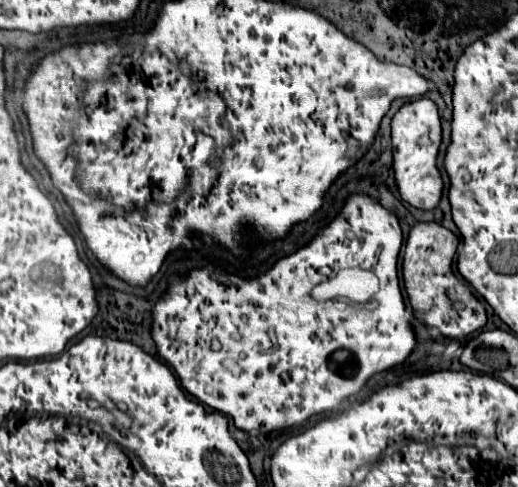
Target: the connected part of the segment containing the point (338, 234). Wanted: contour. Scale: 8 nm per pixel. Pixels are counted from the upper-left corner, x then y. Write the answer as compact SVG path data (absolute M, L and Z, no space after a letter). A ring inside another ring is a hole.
M354 193L346 199L344 207L340 209L340 213L334 217L334 221L330 221L328 225L320 227L318 233L312 237L310 243L306 243L304 247L300 247L298 251L294 251L292 255L284 257L284 259L278 259L268 271L252 277L252 279L246 279L246 277L240 277L240 275L232 275L228 273L222 265L218 263L208 263L204 267L194 267L190 269L186 275L172 275L168 279L168 289L162 293L162 297L158 299L158 303L154 305L152 309L152 339L156 343L156 349L158 349L158 355L176 371L182 387L192 395L196 397L198 401L210 405L212 409L224 413L224 415L230 415L236 423L238 429L242 431L260 431L260 433L270 433L270 431L278 431L278 429L286 429L286 427L294 427L294 425L302 425L306 419L310 419L312 415L318 415L318 413L326 413L326 411L334 411L340 407L342 401L346 401L350 395L356 395L358 391L362 391L362 387L366 385L366 381L376 375L376 373L382 373L382 371L388 371L392 369L394 365L400 365L404 363L418 339L416 339L416 333L414 333L414 327L410 323L410 317L408 317L408 309L406 309L406 303L404 303L404 297L402 297L402 291L400 291L400 281L398 281L398 255L400 255L400 247L402 247L402 225L400 225L400 219L396 215L396 211L392 209L386 209L376 197L372 195L364 195L364 193ZM344 267L360 267L360 269L368 269L372 273L376 273L376 277L380 279L380 291L374 295L372 301L364 303L364 305L354 305L346 299L336 299L336 301L324 301L324 303L318 303L310 297L310 289L314 285L318 285L320 281L324 279L330 279L334 277L340 269Z

